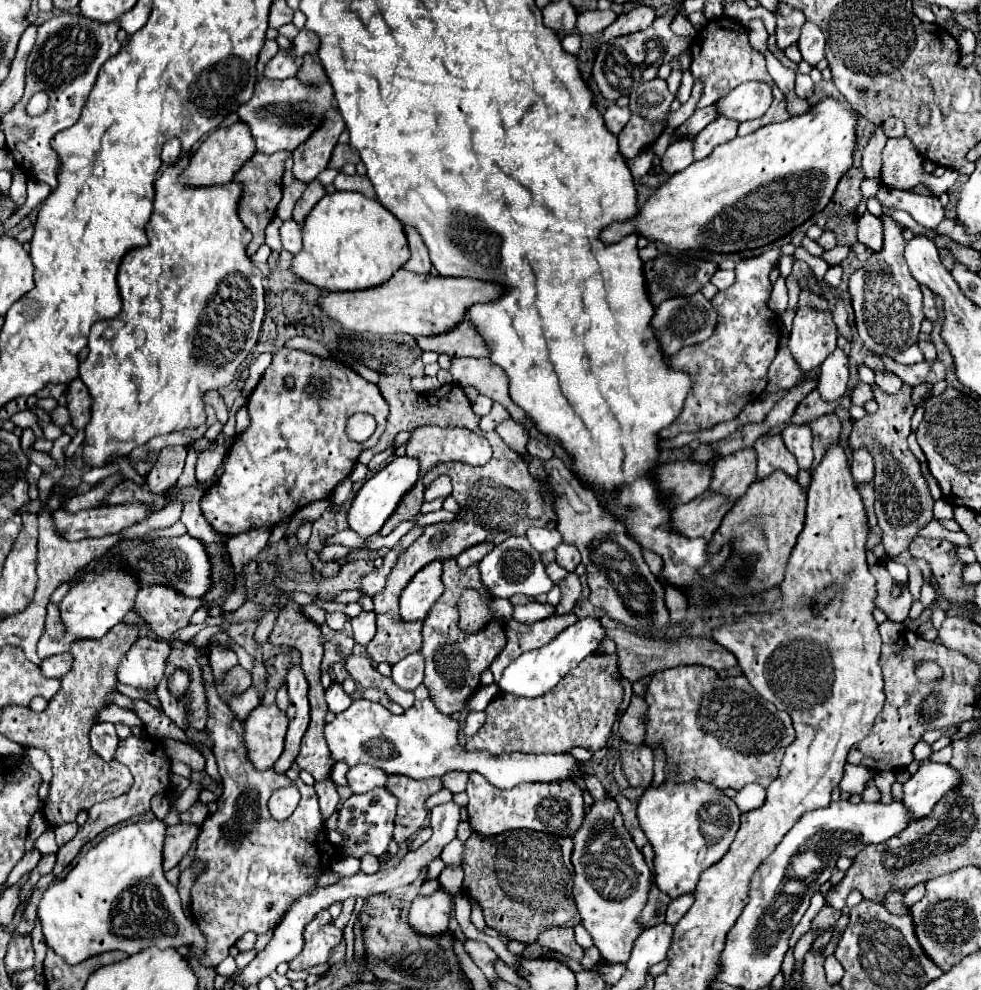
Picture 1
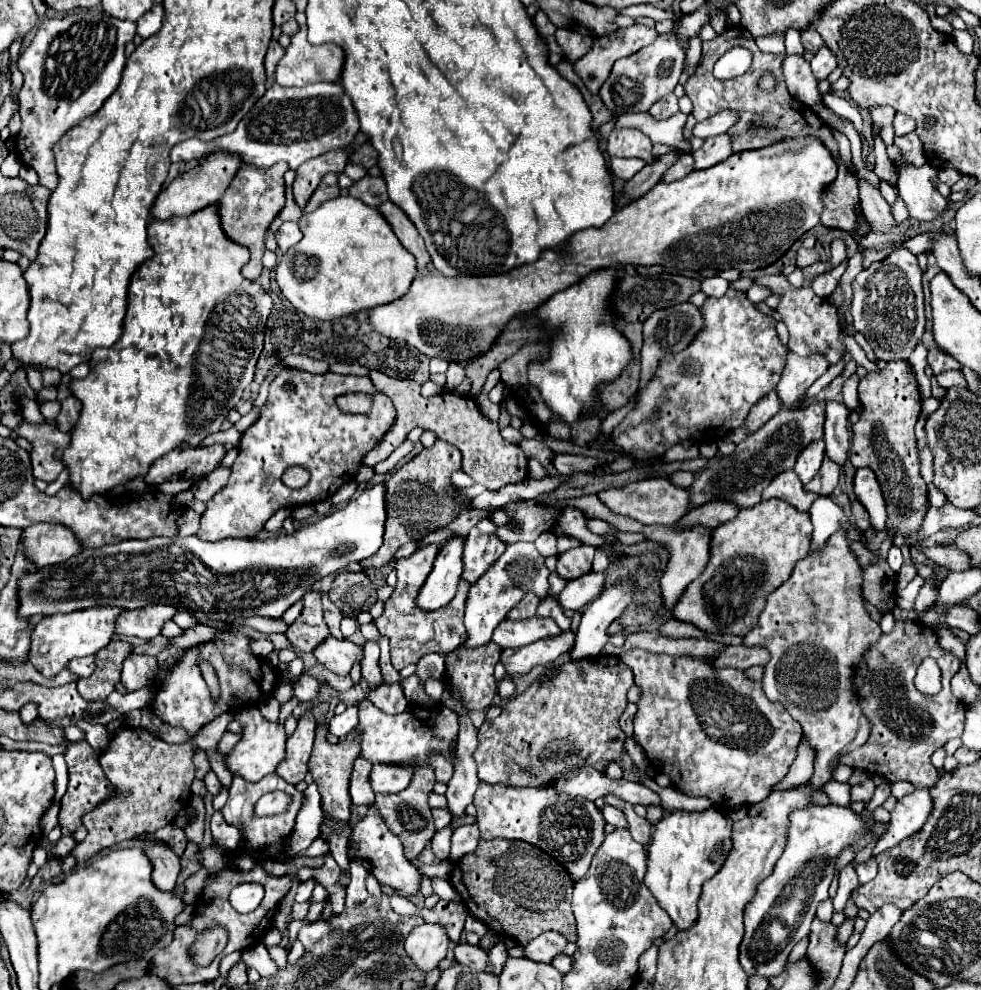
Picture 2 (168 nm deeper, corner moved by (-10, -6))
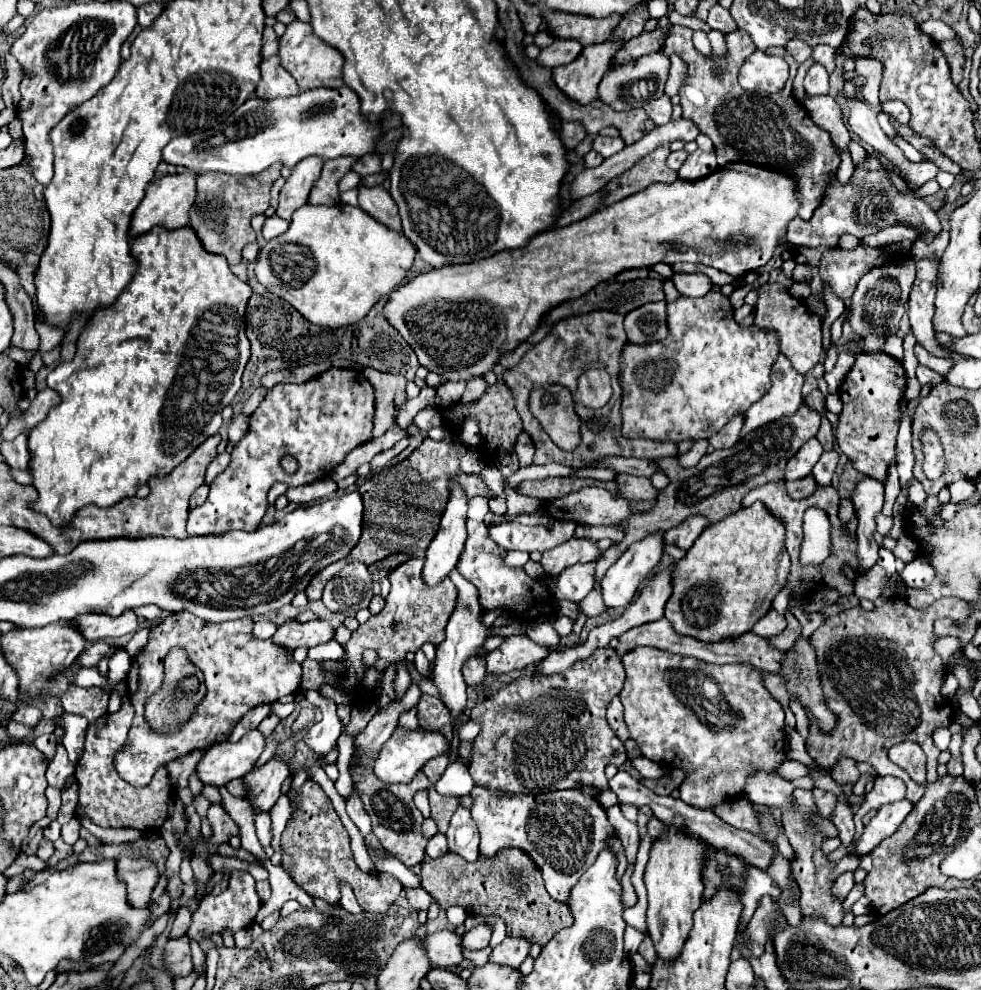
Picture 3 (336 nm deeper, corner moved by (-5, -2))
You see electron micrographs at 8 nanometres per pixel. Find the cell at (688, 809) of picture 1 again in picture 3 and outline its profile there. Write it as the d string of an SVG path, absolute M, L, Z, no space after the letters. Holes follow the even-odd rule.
M669 827L669 835L651 847L649 863L645 867L645 885L649 893L647 907L647 933L653 941L657 959L671 961L681 953L683 943L693 927L693 913L703 903L701 869L709 847L693 835L681 835L677 827Z

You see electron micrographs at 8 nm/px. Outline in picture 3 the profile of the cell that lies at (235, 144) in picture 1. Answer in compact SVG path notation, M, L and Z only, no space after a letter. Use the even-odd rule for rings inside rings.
M185 171L181 175L165 175L157 181L153 181L149 187L147 187L147 193L143 197L143 201L139 203L137 211L133 213L133 219L131 219L131 227L129 227L129 235L131 237L139 237L143 233L149 233L153 227L161 225L165 227L167 231L173 231L173 229L179 229L179 227L185 227L187 225L187 213L193 205L193 199L195 199L195 179L197 175L191 173L191 171Z

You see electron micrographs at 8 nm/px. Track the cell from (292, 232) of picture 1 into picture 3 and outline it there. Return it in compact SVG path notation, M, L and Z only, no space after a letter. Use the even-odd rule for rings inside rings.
M273 215L273 217L267 217L267 221L265 221L263 229L261 229L261 235L269 241L269 239L279 237L281 233L285 233L285 231L287 231L287 227L289 227L289 221L285 221L285 219L281 219L281 217Z

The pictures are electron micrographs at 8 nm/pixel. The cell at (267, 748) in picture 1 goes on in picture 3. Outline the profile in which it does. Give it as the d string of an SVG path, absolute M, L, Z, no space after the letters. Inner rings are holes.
M257 729L245 733L237 743L217 743L197 763L197 777L203 785L223 787L233 779L245 777L263 753L263 747L265 739Z

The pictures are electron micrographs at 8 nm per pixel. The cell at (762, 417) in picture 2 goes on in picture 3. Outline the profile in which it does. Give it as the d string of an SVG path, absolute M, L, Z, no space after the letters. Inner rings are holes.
M743 415L733 417L733 419L731 419L719 433L715 433L715 435L709 439L709 445L713 445L715 449L733 447L733 443L737 443L737 439L739 439L741 425L743 425Z

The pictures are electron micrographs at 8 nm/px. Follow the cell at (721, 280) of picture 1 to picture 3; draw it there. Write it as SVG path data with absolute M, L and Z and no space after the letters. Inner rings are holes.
M673 273L671 281L675 289L685 297L701 297L711 291L711 281L703 273Z

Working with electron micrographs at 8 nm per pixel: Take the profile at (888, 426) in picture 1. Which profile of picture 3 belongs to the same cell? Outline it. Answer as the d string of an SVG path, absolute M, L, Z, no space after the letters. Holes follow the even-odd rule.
M859 353L855 365L843 379L839 387L839 397L843 401L843 411L837 425L837 445L849 457L853 467L867 477L885 481L887 467L895 461L895 435L899 429L897 413L899 401L905 393L905 369L901 361L889 357L887 353Z

